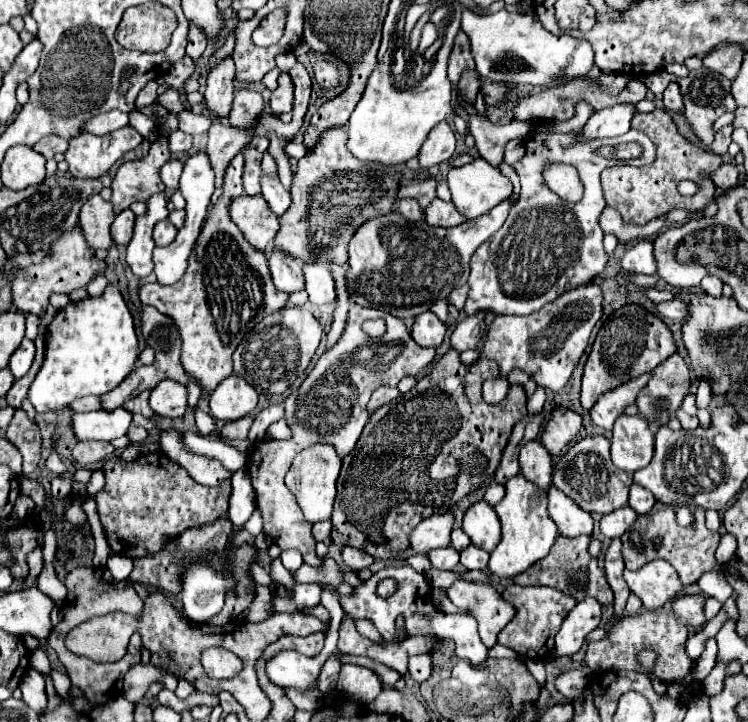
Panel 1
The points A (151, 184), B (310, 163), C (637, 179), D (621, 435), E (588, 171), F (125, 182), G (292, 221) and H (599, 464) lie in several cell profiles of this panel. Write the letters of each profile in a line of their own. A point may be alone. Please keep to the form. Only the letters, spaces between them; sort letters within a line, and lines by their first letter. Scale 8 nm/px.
A F
B G
C
D
E
H

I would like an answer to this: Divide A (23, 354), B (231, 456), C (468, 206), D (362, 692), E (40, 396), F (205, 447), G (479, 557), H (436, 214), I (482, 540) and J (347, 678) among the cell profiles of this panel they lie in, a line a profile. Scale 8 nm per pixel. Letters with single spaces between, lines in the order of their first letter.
A
B F
C
D J
E
G
H
I

